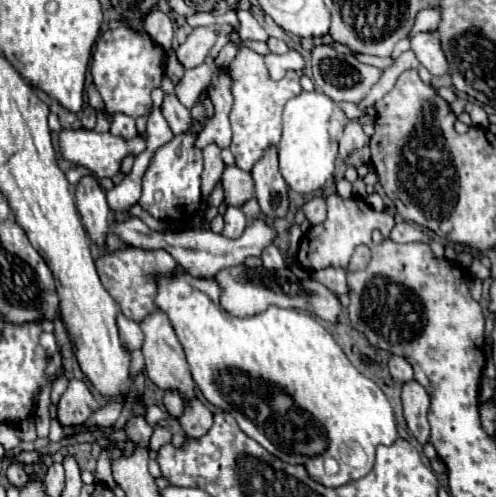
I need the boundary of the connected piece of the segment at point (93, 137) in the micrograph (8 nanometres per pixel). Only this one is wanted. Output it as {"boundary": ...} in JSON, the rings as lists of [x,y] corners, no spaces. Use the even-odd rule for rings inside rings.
{"boundary":[[[61,130],[59,134],[59,144],[61,144],[61,154],[63,158],[89,168],[99,180],[101,178],[113,178],[121,170],[121,162],[127,156],[139,156],[145,150],[145,138],[135,136],[135,138],[121,138],[113,136],[111,132],[97,134],[93,130]]]}

